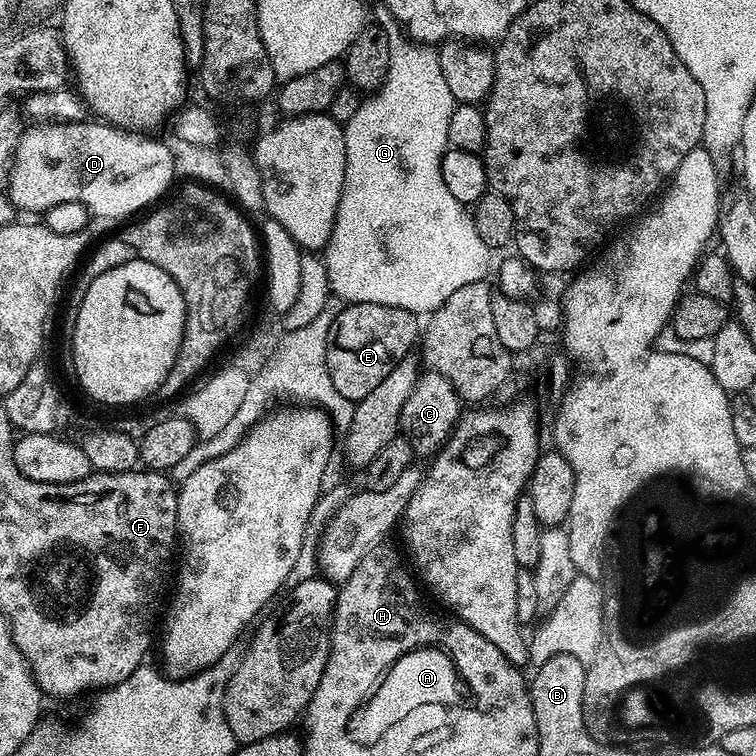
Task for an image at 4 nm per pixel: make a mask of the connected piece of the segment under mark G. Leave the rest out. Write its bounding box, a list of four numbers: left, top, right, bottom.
[322,18,494,314]

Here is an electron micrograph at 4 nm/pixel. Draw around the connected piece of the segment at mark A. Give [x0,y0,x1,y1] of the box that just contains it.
[349,648,464,750]

